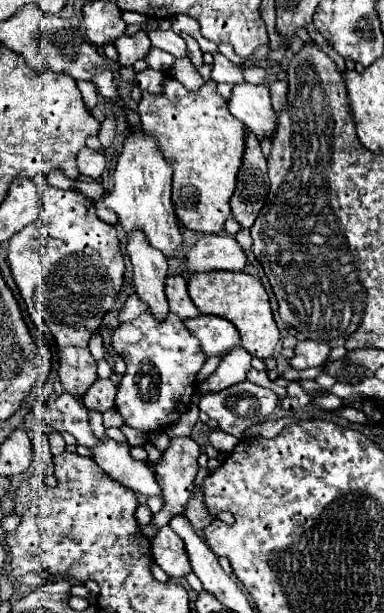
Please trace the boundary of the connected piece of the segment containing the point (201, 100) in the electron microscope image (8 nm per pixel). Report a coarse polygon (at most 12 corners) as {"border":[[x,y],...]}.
{"border":[[166,77],[138,115],[192,231],[230,217],[244,125],[216,83]]}

